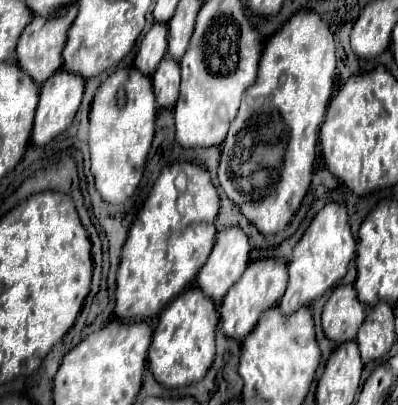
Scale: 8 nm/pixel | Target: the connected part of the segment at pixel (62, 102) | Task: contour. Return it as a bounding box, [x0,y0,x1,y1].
[30,70,84,146]

